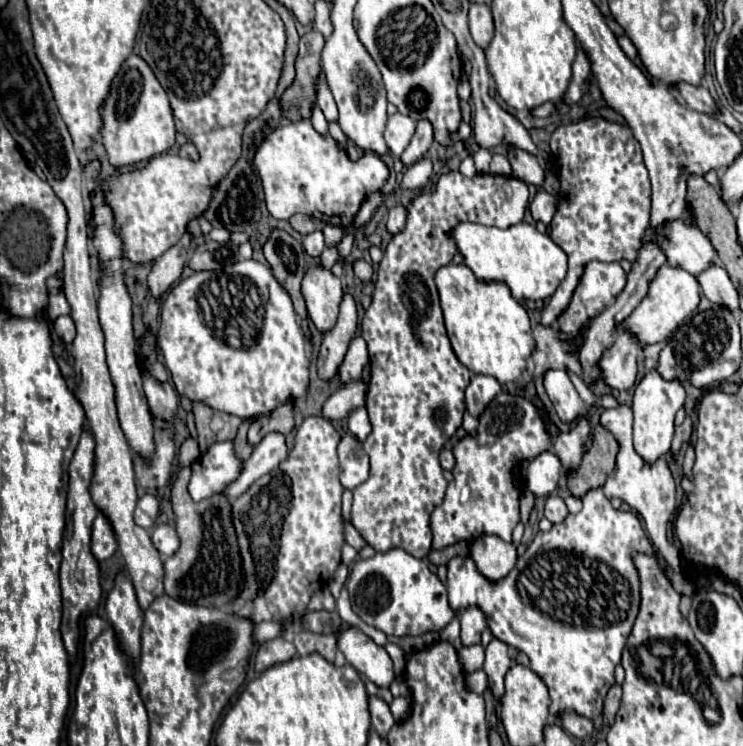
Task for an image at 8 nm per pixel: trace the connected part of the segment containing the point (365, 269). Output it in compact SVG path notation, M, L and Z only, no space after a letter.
M356 259L356 261L352 263L352 269L354 269L354 275L356 275L358 279L370 281L370 277L372 277L372 265L370 265L370 263L366 263L364 259Z

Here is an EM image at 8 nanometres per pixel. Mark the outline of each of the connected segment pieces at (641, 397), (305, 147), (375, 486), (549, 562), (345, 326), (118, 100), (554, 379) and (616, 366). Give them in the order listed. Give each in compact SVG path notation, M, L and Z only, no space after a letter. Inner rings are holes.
M650 369L634 391L634 449L648 463L668 457L670 443L674 437L674 415L684 405L686 393L678 381L664 381L654 369Z
M302 119L298 123L288 123L288 125L278 127L276 131L272 131L264 139L260 149L256 151L254 165L256 165L256 171L262 179L264 195L266 195L266 207L268 207L272 217L290 219L292 215L302 213L302 215L320 219L322 223L330 221L332 225L340 225L340 227L350 227L356 213L360 211L364 199L368 197L368 193L374 193L380 187L384 187L388 177L390 177L390 169L382 161L380 155L364 153L362 157L358 157L358 161L352 161L348 157L348 153L338 145L338 141L332 135L328 135L328 137L320 135L308 119Z
M460 171L444 173L438 179L434 193L418 195L410 209L404 231L392 237L388 243L384 257L378 265L378 279L372 297L372 305L368 307L362 319L360 335L368 343L370 353L370 383L366 395L366 409L372 423L372 433L364 441L364 451L370 457L370 477L354 489L352 503L352 525L358 529L362 539L374 547L376 551L388 551L392 547L402 547L406 553L424 559L430 551L430 523L428 517L436 505L442 503L446 491L446 479L442 477L442 467L438 463L440 447L454 435L454 431L462 425L462 415L466 411L464 405L464 389L470 381L470 371L456 359L448 335L444 329L443 312L439 295L434 285L434 273L442 265L448 265L452 257L458 253L454 239L450 239L450 231L462 221L486 223L506 229L524 219L528 207L528 185L524 181L502 175L476 174L468 179ZM418 273L424 287L430 293L430 305L426 309L426 317L418 321L412 319L412 307L408 305L408 295L402 289L404 275Z
M592 489L582 497L582 511L570 513L562 523L552 525L548 533L538 533L526 553L516 561L516 567L500 583L488 583L476 569L470 557L454 557L448 563L448 599L458 613L466 607L482 607L486 611L492 637L502 639L508 647L524 651L530 657L530 667L546 683L550 691L550 719L558 721L566 711L578 713L594 721L602 715L602 703L608 689L614 685L614 669L620 663L622 649L632 631L640 607L640 581L632 563L636 551L654 557L654 549L632 511L612 509L602 489Z
M344 295L344 301L340 305L340 317L332 331L324 335L320 355L318 355L318 377L328 381L338 373L338 367L344 361L346 349L350 339L356 333L356 303L350 295Z
M130 55L112 79L110 93L100 107L100 137L112 167L134 165L166 153L174 145L174 113L166 91L140 55Z
M548 369L544 373L544 389L558 413L558 417L566 423L572 423L582 415L584 401L574 389L574 383L570 381L568 371L564 369Z
M620 331L614 337L612 349L608 349L600 361L602 379L614 389L630 389L636 381L636 359L642 345L630 331Z

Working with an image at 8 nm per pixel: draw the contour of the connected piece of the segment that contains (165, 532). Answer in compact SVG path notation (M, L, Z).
M158 525L158 527L152 531L152 543L154 543L154 547L156 547L162 555L166 555L166 557L168 557L168 555L174 555L176 549L178 549L178 545L180 545L176 531L174 531L172 527L168 527L168 525Z

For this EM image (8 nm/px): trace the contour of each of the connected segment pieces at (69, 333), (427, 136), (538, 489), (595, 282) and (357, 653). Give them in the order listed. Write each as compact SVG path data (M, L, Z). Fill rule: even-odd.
M60 315L54 321L54 331L62 337L64 343L72 343L74 337L76 337L76 325L74 325L74 321L72 321L70 315Z
M418 121L416 133L408 145L408 149L402 153L402 163L408 167L412 163L416 163L418 159L422 159L422 155L428 151L428 147L432 145L434 135L432 135L432 125L430 121Z
M546 451L530 463L528 475L526 475L526 481L528 481L526 487L536 497L548 497L556 491L558 479L560 479L560 461L556 455Z
M592 261L592 263L586 265L584 271L586 273L582 275L582 279L580 279L576 291L574 291L574 297L572 297L570 305L558 317L558 337L564 343L576 343L576 339L582 337L582 331L592 323L592 319L598 313L602 313L610 303L614 303L618 293L626 287L626 271L620 267L620 263Z
M352 627L338 635L338 649L346 655L346 661L368 681L378 687L390 687L394 681L392 659L378 647L368 635Z

